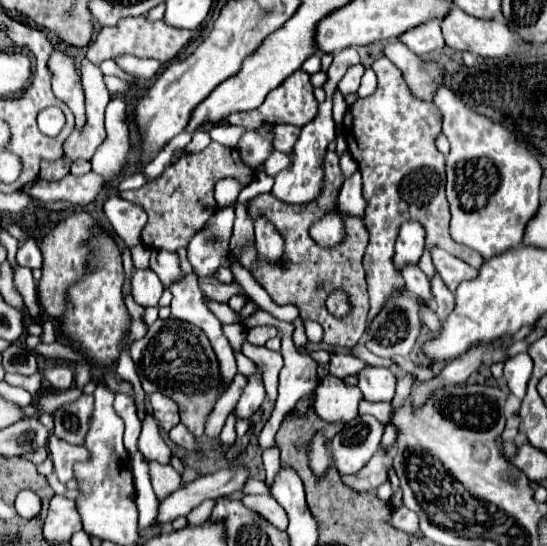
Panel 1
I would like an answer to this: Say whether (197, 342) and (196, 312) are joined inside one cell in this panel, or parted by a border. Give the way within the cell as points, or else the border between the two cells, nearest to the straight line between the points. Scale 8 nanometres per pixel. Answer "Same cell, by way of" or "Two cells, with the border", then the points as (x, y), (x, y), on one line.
Two cells, with the border (171, 317), (190, 322), (190, 324), (201, 328), (206, 333), (217, 358), (219, 387)

